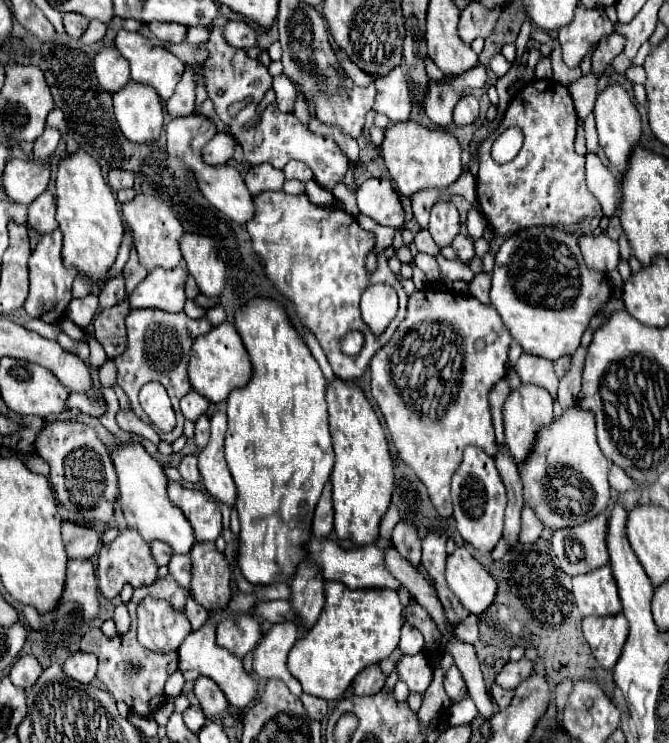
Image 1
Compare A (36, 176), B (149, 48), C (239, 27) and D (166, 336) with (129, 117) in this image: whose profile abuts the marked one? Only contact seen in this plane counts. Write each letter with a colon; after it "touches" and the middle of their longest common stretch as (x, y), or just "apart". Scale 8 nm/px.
A: apart
B: touches (149, 85)
C: apart
D: apart

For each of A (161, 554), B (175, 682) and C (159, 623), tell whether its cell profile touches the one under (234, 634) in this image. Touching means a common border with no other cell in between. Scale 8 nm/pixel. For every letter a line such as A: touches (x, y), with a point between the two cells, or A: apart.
A: apart
B: apart
C: apart

